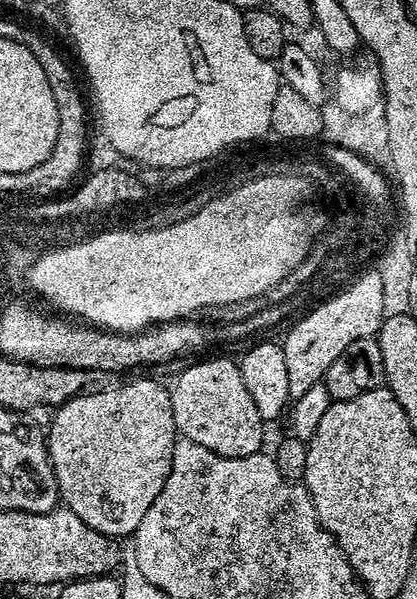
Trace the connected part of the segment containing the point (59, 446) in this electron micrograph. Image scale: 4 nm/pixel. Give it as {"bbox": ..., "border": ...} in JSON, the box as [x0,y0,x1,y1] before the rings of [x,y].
{"bbox":[46,379,178,536],"border":[[[136,379],[121,387],[108,387],[75,395],[55,408],[52,424],[46,434],[48,459],[52,463],[52,475],[60,490],[63,506],[73,511],[90,529],[103,535],[135,536],[146,509],[154,505],[154,497],[162,493],[170,465],[174,457],[174,445],[178,438],[172,396],[167,386],[152,379]]]}

